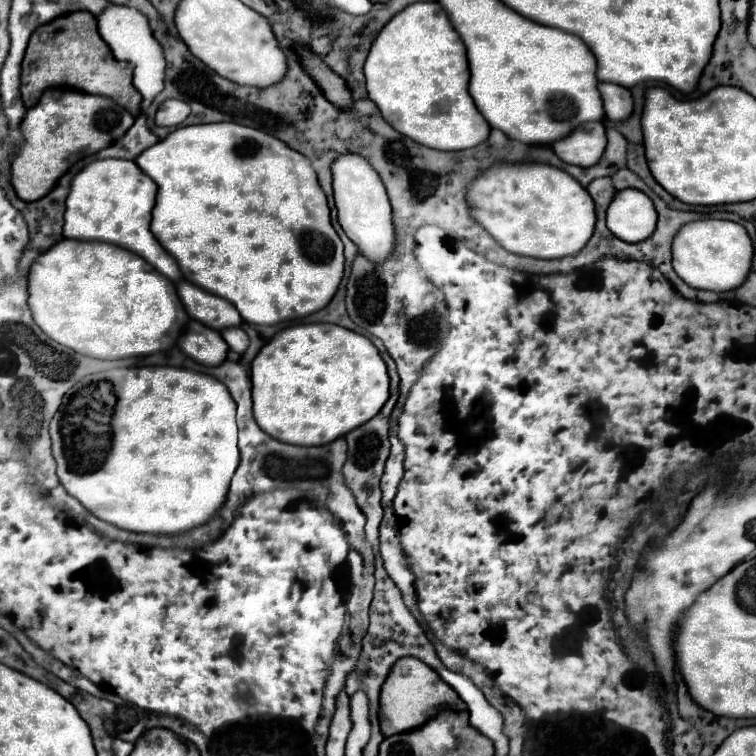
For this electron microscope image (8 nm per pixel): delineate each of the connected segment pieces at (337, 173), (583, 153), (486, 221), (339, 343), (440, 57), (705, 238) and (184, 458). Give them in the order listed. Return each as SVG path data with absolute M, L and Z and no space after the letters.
M344 154L332 164L334 178L334 198L338 208L338 222L344 228L346 236L358 246L358 252L374 264L382 264L394 252L394 224L392 208L380 182L380 176L370 168L362 156Z
M582 124L574 136L568 136L566 140L558 140L558 144L552 146L552 150L558 154L560 160L580 166L580 168L590 168L600 162L604 150L606 150L608 138L604 124Z
M538 162L498 164L468 186L472 218L480 222L502 248L542 260L576 256L594 232L594 200L564 170Z
M336 324L291 326L254 358L254 418L272 438L294 446L326 446L372 420L390 398L390 378L376 346Z
M414 2L374 40L364 64L370 100L400 134L436 150L466 150L488 140L490 126L468 96L468 60L462 38L438 2Z
M698 220L682 226L682 232L674 238L674 248L672 248L672 264L676 274L690 284L692 288L698 290L712 290L712 292L728 292L744 284L752 270L752 258L754 258L754 248L752 240L746 232L744 226L730 222L730 220Z
M146 366L146 368L114 368L98 374L90 374L82 378L70 392L64 396L60 410L54 414L50 422L50 438L52 438L52 454L58 464L56 474L60 484L66 488L70 496L74 496L88 512L96 518L114 524L128 532L138 534L162 534L174 536L188 532L206 524L226 502L230 480L240 464L240 450L238 450L238 428L236 428L236 404L232 396L226 392L226 386L208 376L186 368L172 368L172 366Z

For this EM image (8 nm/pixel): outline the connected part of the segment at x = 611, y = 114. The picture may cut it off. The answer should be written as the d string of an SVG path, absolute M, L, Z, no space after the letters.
M600 84L598 88L600 88L602 100L604 100L606 118L610 122L622 122L632 116L634 100L632 100L630 90L624 88L624 98L622 98L622 88L618 88L616 84Z

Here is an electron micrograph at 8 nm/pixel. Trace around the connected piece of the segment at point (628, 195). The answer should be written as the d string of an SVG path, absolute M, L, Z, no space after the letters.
M634 188L616 192L606 214L608 230L628 244L648 240L656 230L658 214L652 200L644 192Z

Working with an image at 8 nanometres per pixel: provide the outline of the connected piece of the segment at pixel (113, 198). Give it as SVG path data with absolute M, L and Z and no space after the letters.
M96 160L80 170L72 180L72 190L64 212L64 238L108 242L142 256L172 282L182 280L176 260L158 244L150 232L156 184L132 160Z

